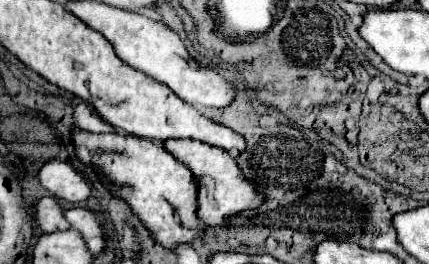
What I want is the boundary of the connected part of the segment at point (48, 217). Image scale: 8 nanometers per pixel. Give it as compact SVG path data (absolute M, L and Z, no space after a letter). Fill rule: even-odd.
M38 198L34 200L34 220L42 232L56 232L68 230L68 222L64 220L64 212L54 198Z

